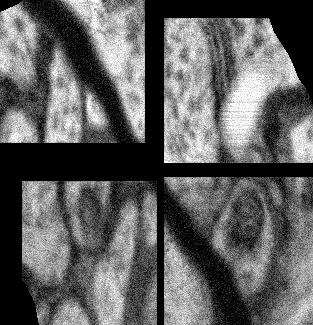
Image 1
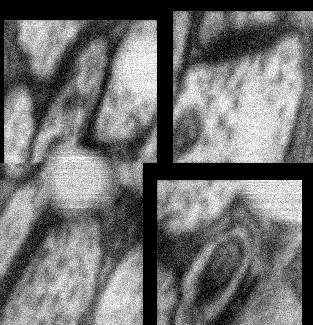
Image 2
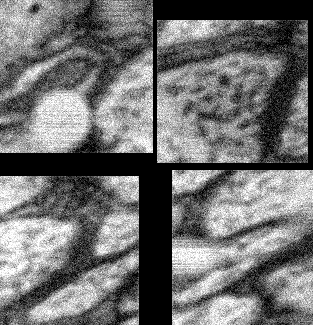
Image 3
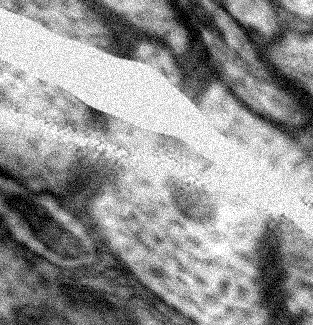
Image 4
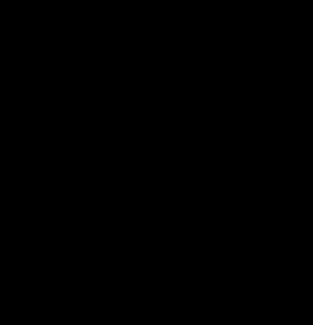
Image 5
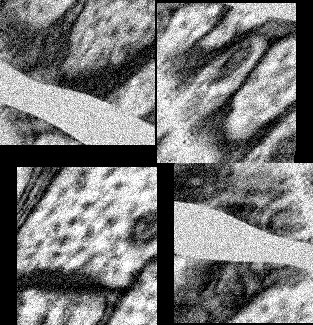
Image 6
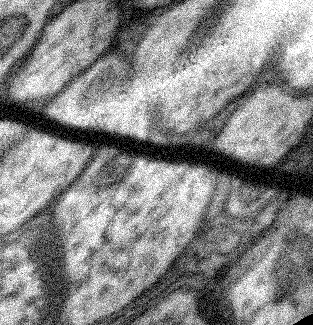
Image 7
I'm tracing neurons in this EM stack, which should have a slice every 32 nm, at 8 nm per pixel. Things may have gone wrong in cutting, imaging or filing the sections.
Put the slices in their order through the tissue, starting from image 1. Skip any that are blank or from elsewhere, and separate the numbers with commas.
1, 7, 2, 6, 4, 3

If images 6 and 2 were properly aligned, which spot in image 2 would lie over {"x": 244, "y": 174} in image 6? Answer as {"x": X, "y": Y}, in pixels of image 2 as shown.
{"x": 281, "y": 286}

